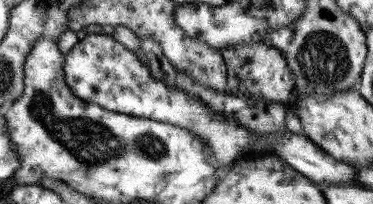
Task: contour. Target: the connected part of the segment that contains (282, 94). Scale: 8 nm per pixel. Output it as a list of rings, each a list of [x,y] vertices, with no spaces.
[[[265,42],[260,43],[240,43],[231,45],[228,49],[221,51],[226,65],[226,85],[227,93],[237,96],[247,96],[253,100],[265,100],[286,106],[294,88],[293,72],[287,67],[282,53]]]

